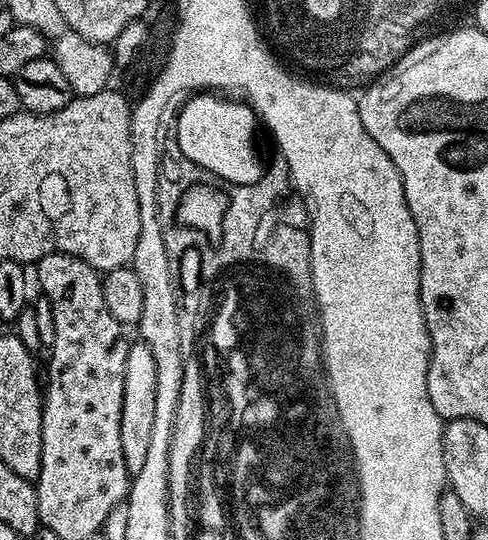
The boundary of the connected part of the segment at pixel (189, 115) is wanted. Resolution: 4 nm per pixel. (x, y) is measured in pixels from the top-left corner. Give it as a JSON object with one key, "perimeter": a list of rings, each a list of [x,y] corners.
{"perimeter":[[[202,92],[192,97],[181,110],[176,122],[176,138],[181,152],[192,162],[212,172],[221,181],[250,185],[262,176],[264,164],[254,148],[258,118],[247,103],[218,98]]]}

